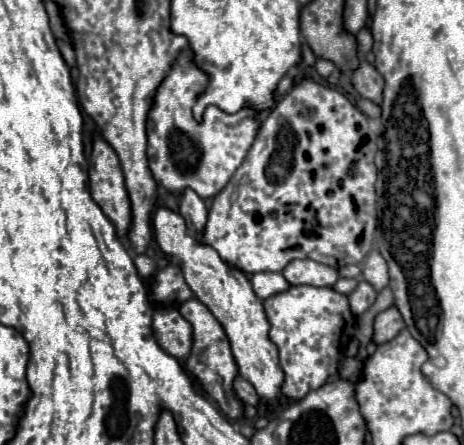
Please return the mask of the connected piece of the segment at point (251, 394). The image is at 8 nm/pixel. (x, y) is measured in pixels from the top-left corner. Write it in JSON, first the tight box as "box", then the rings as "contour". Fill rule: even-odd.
{"box":[234,376,260,406],"contour":[[[240,376],[234,380],[234,392],[236,392],[236,396],[238,396],[238,400],[242,404],[250,404],[250,406],[258,406],[260,404],[260,398],[258,398],[254,386],[248,380],[240,378]]]}

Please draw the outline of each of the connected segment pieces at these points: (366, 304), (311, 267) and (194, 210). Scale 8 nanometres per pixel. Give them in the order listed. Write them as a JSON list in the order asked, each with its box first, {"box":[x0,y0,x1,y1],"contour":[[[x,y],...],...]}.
[{"box":[348,282,376,316],"contour":[[[360,282],[358,284],[358,288],[348,296],[348,300],[350,300],[350,310],[352,310],[352,314],[354,316],[360,316],[362,312],[366,312],[372,304],[374,304],[374,300],[376,300],[376,290],[368,284],[368,282]]]},{"box":[282,260,338,286],"contour":[[[292,260],[282,270],[282,274],[292,286],[300,286],[300,284],[330,286],[338,280],[336,268],[330,268],[330,266],[314,262],[314,260]]]},{"box":[180,190,208,232],"contour":[[[186,190],[180,196],[180,214],[186,220],[188,230],[192,232],[202,232],[208,220],[208,210],[204,200],[194,192],[194,190]]]}]

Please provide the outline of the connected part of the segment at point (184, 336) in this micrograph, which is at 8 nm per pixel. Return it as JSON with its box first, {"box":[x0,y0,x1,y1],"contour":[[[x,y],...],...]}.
{"box":[154,308,192,360],"contour":[[[162,308],[154,312],[154,332],[160,346],[174,358],[184,360],[190,354],[192,326],[176,308]]]}

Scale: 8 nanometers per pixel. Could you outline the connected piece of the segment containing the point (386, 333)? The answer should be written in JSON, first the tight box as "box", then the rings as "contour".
{"box":[372,306,404,344],"contour":[[[390,306],[390,308],[386,308],[384,312],[380,312],[376,316],[372,340],[376,344],[384,344],[386,340],[392,340],[402,328],[404,328],[404,320],[402,320],[398,308],[396,306]]]}

